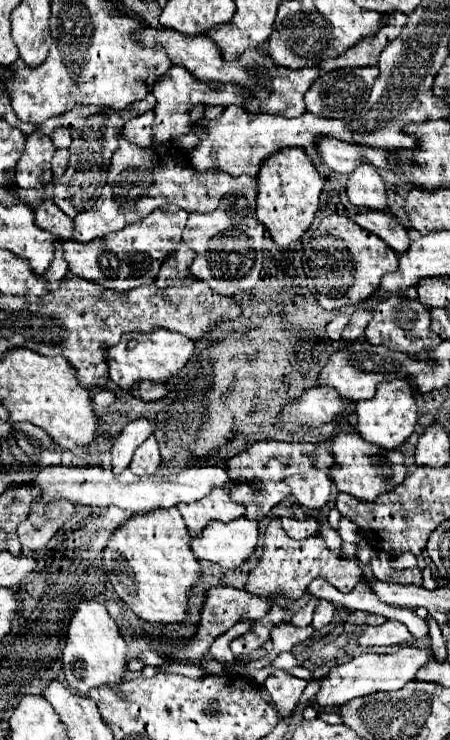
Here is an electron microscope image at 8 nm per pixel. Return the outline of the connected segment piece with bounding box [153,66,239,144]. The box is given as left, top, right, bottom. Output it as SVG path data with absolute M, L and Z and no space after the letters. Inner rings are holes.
M171 66L155 84L153 88L153 96L157 100L155 104L155 120L153 120L153 142L163 144L179 134L187 134L193 126L189 112L193 110L193 106L197 104L205 104L205 106L229 106L235 104L235 96L239 96L239 92L235 92L235 88L223 88L223 92L211 92L211 88L207 88L207 84L199 84L197 80L191 80L191 76L187 76L187 72L183 72L183 68L179 66Z

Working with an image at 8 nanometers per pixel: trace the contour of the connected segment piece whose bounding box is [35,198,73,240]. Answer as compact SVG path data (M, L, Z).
M47 198L47 200L35 210L35 216L37 216L35 222L37 222L39 228L53 232L53 234L59 236L61 240L69 240L69 238L71 238L71 224L73 224L73 220L71 220L65 212L61 212L61 210L53 204L53 200Z

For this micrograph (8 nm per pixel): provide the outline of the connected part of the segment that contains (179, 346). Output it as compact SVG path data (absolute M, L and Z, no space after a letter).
M157 328L151 336L123 334L121 342L107 350L109 376L123 390L131 390L135 384L141 384L143 380L169 382L193 358L193 346L193 340L189 340L187 336L181 336L165 328Z

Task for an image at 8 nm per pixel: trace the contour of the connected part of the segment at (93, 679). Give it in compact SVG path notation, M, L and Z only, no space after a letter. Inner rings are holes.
M95 600L79 602L69 622L67 644L63 652L63 670L65 670L67 686L77 690L81 696L87 696L91 688L99 688L99 686L109 686L119 696L123 696L119 686L127 672L127 654L129 650L121 636L121 630L117 622L107 614L105 604L99 604Z

